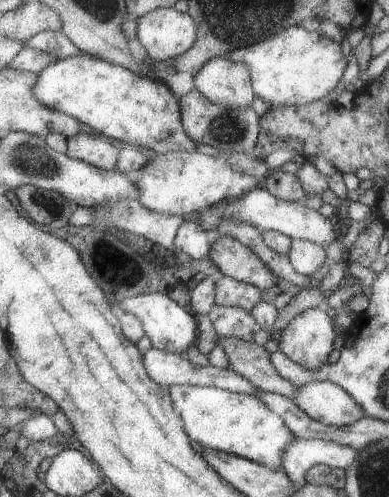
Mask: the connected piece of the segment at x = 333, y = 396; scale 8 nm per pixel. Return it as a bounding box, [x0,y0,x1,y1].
[295,381,366,428]

